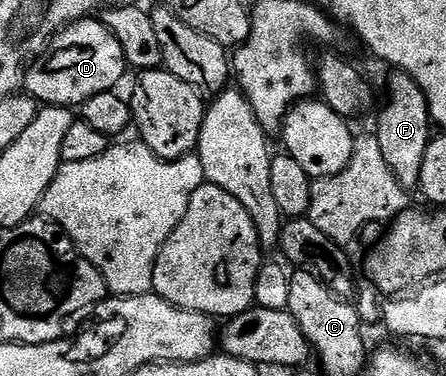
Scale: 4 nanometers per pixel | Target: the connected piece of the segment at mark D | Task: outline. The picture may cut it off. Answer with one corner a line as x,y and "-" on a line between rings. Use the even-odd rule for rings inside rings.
95,17
79,19
75,23
63,28
43,54
30,64
25,71
25,91
32,99
39,100
40,104
49,107
78,108
89,97
97,97
102,91
116,90
123,79
123,74
128,74
127,58
121,53
121,45
117,45
117,37
109,33
109,29
102,21

